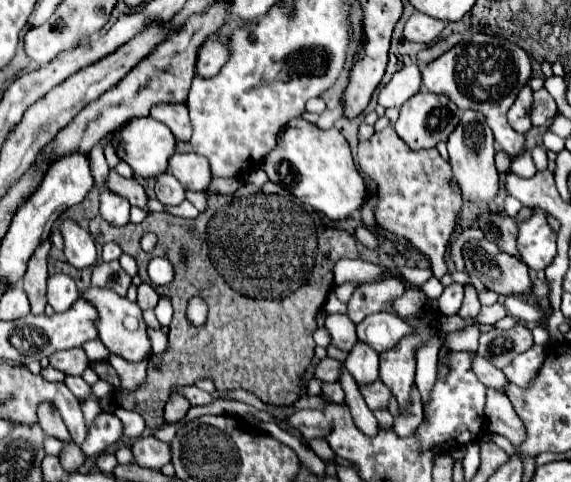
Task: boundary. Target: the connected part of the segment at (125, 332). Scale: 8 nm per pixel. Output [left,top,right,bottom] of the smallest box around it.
[81,288,151,362]

